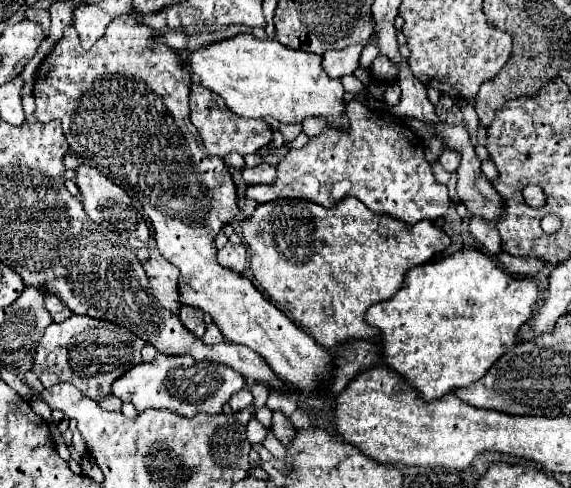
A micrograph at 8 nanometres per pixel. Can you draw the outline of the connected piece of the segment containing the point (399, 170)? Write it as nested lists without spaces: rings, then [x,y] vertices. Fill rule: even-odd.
[[[351,99],[345,109],[349,129],[325,127],[321,135],[311,137],[301,149],[291,149],[277,165],[277,179],[269,185],[253,185],[247,189],[247,197],[257,203],[297,197],[313,201],[329,209],[331,189],[335,183],[349,181],[353,189],[365,193],[361,199],[373,213],[391,215],[405,223],[417,223],[423,219],[443,217],[449,209],[447,187],[437,183],[431,165],[423,153],[423,141],[405,127],[405,123],[389,111],[375,111],[365,107],[359,99]]]

